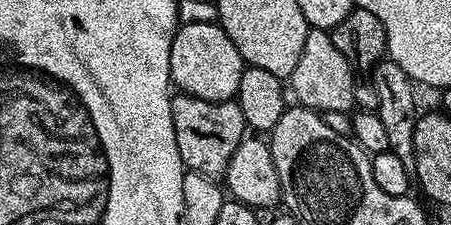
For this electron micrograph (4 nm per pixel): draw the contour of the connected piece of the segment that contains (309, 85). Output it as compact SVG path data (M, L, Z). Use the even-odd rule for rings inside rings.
M308 30L305 37L305 49L301 49L301 58L297 69L289 76L289 91L296 95L298 102L310 111L320 113L327 110L350 112L355 107L356 72L351 63L343 56L341 49L333 45L330 31Z

